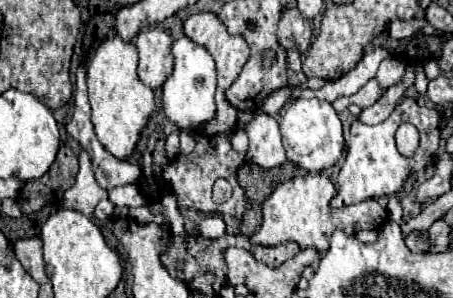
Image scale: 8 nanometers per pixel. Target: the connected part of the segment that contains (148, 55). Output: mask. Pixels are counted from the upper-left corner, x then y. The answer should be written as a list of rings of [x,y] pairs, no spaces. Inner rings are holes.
[[[157,26],[141,30],[137,34],[135,46],[139,50],[139,78],[149,88],[161,86],[173,70],[173,54],[171,44],[173,36]]]

